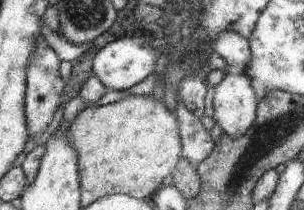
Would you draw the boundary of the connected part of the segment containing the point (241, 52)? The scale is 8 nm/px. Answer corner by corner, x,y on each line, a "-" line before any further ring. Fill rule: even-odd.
225,31
212,47
230,63
232,70
243,73
247,71
251,63
251,50
247,37
239,35
237,31

